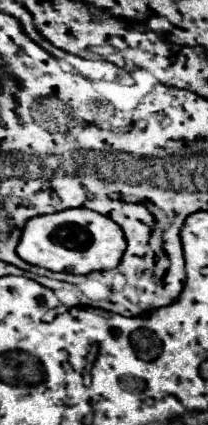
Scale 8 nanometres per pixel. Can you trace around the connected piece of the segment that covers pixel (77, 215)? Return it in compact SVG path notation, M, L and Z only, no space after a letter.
M65 209L51 215L39 215L25 223L17 255L37 267L87 275L91 271L115 269L127 249L123 229L109 217L91 209Z

